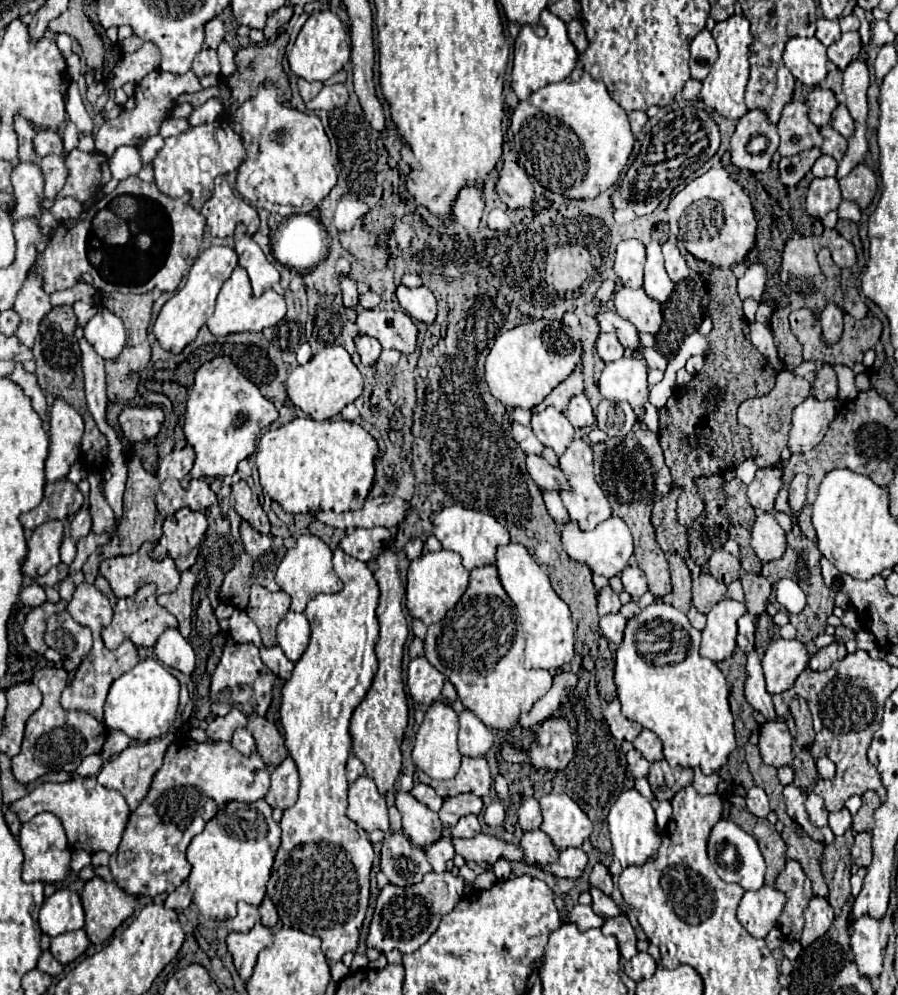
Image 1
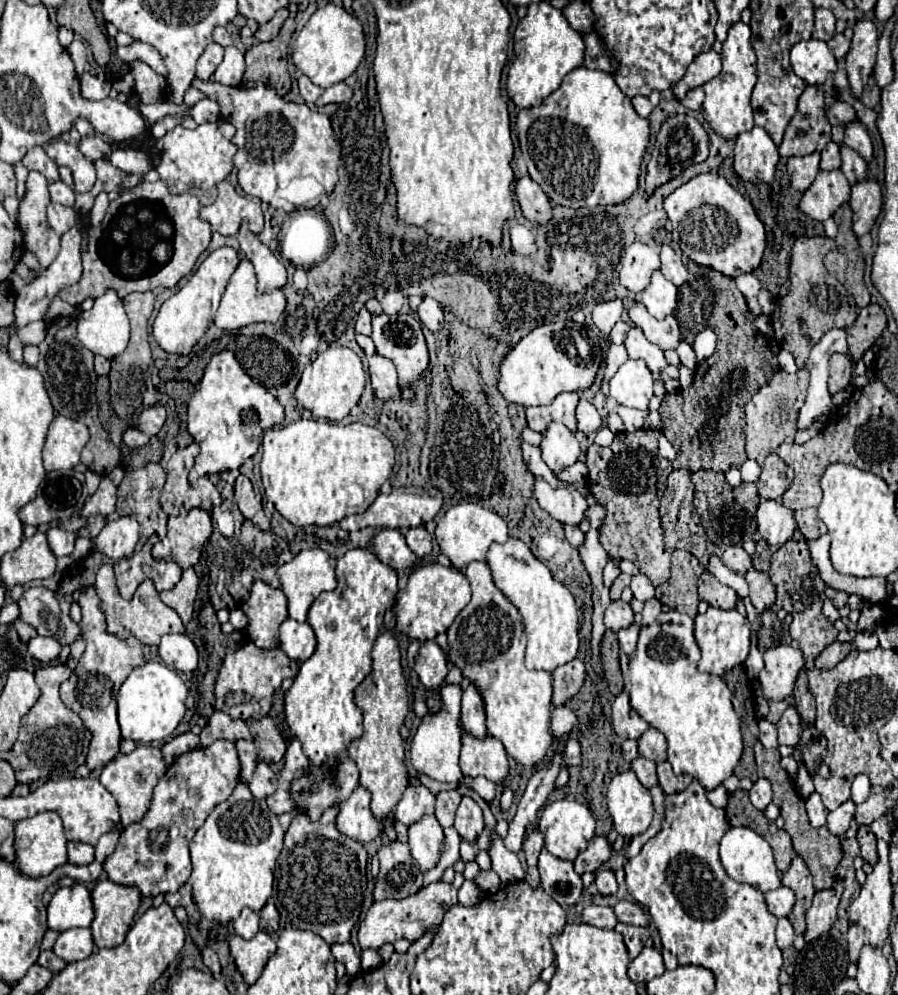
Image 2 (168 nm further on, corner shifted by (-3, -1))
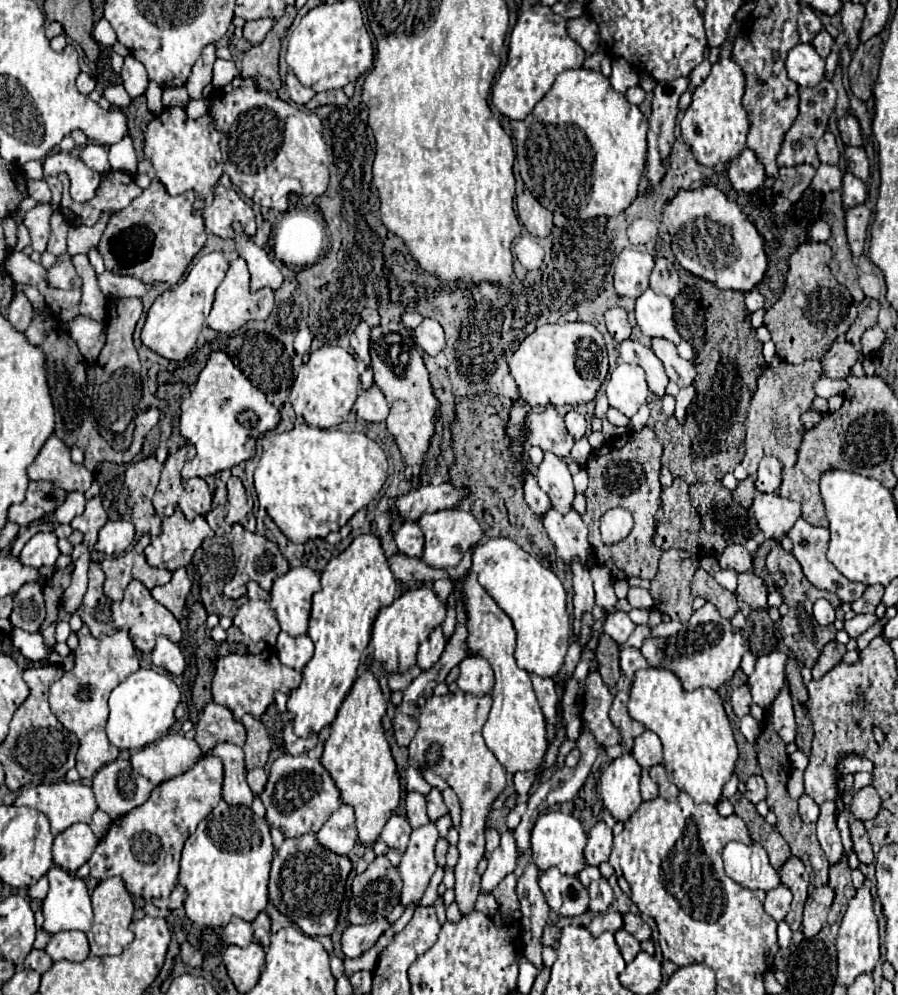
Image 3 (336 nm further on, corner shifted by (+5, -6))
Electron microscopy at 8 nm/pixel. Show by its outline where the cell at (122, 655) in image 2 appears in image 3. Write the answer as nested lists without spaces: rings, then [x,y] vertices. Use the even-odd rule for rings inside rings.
[[[84,624],[76,632],[76,636],[80,640],[78,648],[74,650],[76,664],[68,674],[64,674],[58,682],[50,686],[50,708],[56,714],[56,718],[78,736],[80,748],[76,754],[76,770],[82,778],[92,778],[102,766],[114,762],[120,752],[116,746],[110,744],[106,736],[108,694],[140,668],[140,660],[126,632],[94,638],[90,634],[90,628]]]

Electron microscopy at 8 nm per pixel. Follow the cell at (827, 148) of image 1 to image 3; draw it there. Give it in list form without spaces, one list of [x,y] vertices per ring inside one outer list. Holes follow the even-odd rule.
[[[846,170],[844,178],[842,178],[842,202],[844,202],[844,206],[846,208],[856,206],[856,204],[862,204],[864,200],[866,200],[864,182]]]

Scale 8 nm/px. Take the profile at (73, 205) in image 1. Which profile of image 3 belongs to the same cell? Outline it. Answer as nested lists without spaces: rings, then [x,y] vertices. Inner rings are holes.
[[[28,180],[26,188],[28,188],[28,196],[34,198],[36,202],[44,202],[44,204],[52,202],[52,194],[50,194],[50,188],[46,186],[46,182],[42,182],[42,180]]]

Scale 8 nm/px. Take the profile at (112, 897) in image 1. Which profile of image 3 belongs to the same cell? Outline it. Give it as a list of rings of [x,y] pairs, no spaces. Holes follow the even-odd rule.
[[[108,878],[108,880],[100,882],[92,890],[90,896],[92,896],[92,906],[94,906],[94,922],[88,932],[90,952],[94,956],[120,954],[134,940],[134,934],[128,930],[128,926],[132,922],[132,914],[134,914],[134,904],[132,904],[130,894],[126,892],[126,886],[118,878]]]

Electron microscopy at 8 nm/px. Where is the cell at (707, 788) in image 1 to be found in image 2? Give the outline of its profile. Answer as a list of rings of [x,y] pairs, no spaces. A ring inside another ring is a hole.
[[[720,785],[720,787],[716,787],[714,791],[708,793],[708,799],[710,799],[710,803],[712,803],[714,807],[726,809],[726,805],[728,805],[728,791]]]

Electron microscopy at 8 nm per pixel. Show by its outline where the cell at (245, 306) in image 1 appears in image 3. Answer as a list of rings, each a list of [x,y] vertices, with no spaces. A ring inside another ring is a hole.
[[[236,258],[230,262],[230,270],[222,284],[216,290],[216,300],[212,306],[212,312],[208,316],[208,326],[216,332],[232,334],[240,326],[244,326],[248,320],[266,320],[274,308],[274,294],[268,288],[262,288],[258,292],[250,292],[250,274],[246,268],[246,262],[242,258]]]

